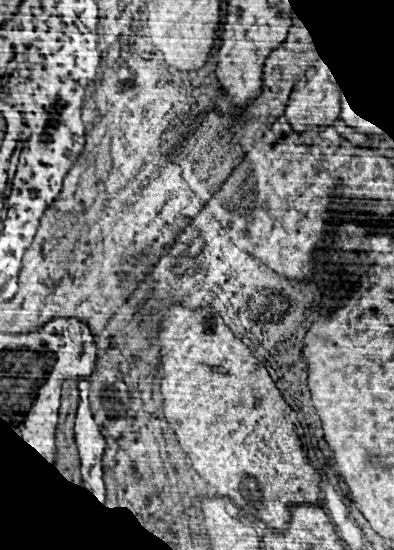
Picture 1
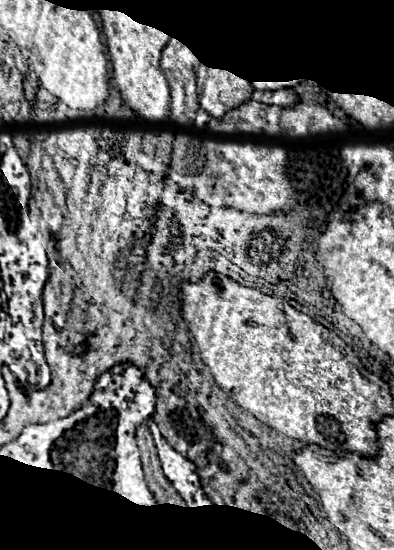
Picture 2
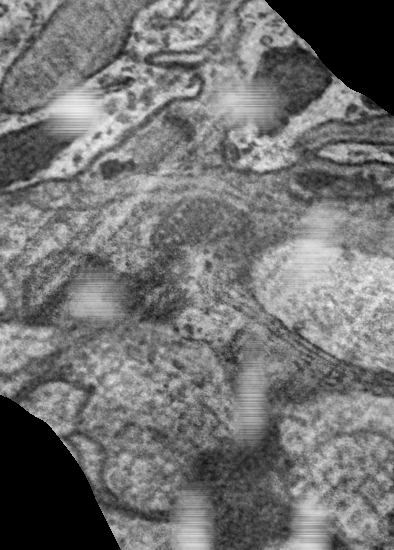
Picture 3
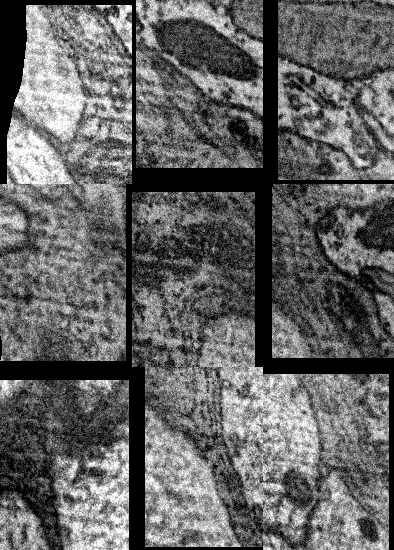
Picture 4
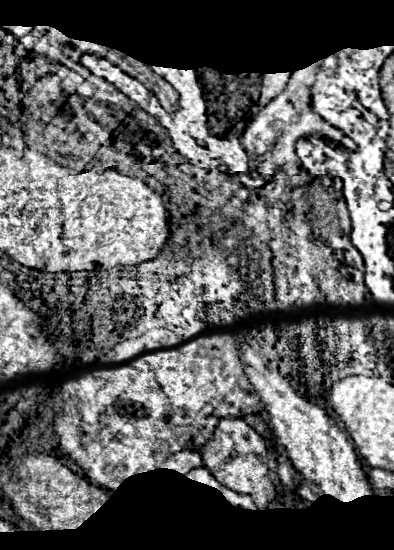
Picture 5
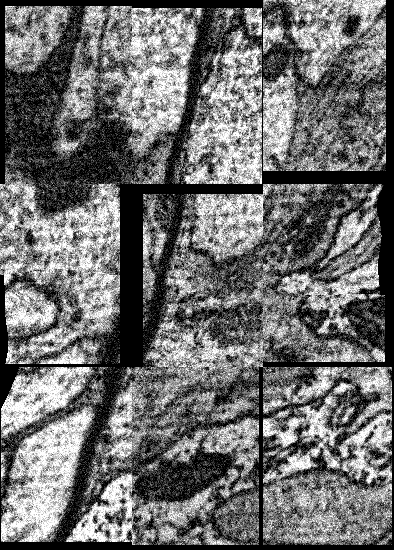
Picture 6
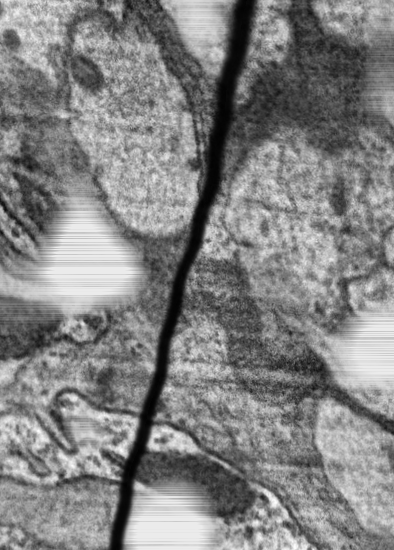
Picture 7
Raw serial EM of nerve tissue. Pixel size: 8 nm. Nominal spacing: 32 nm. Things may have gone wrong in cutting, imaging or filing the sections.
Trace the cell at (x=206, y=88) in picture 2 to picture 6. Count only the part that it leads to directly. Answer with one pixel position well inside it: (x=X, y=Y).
(x=24, y=311)

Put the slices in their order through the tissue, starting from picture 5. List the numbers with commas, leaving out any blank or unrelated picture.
5, 7, 3, 4, 6, 2, 1

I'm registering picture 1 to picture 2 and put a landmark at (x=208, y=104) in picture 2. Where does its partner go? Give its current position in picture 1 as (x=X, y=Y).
(x=292, y=118)

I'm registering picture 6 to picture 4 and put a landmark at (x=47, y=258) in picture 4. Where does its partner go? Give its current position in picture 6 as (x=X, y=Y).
(x=81, y=278)

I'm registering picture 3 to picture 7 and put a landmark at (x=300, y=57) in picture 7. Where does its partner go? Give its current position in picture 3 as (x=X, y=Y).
(x=285, y=506)

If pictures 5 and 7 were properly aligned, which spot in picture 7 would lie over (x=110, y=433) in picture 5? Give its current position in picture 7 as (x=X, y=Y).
(x=362, y=172)

